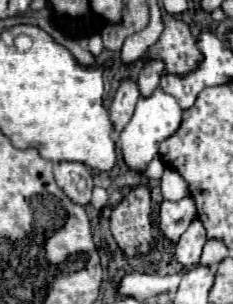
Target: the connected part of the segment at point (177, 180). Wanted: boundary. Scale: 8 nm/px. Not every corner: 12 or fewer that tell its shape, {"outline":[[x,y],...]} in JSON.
{"outline":[[166,168],[164,200],[188,196],[188,184],[178,172]]}

